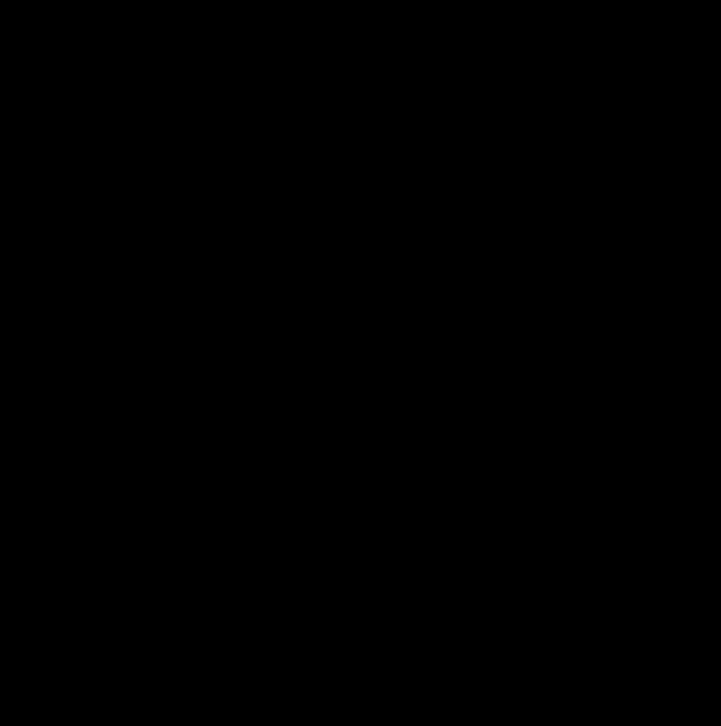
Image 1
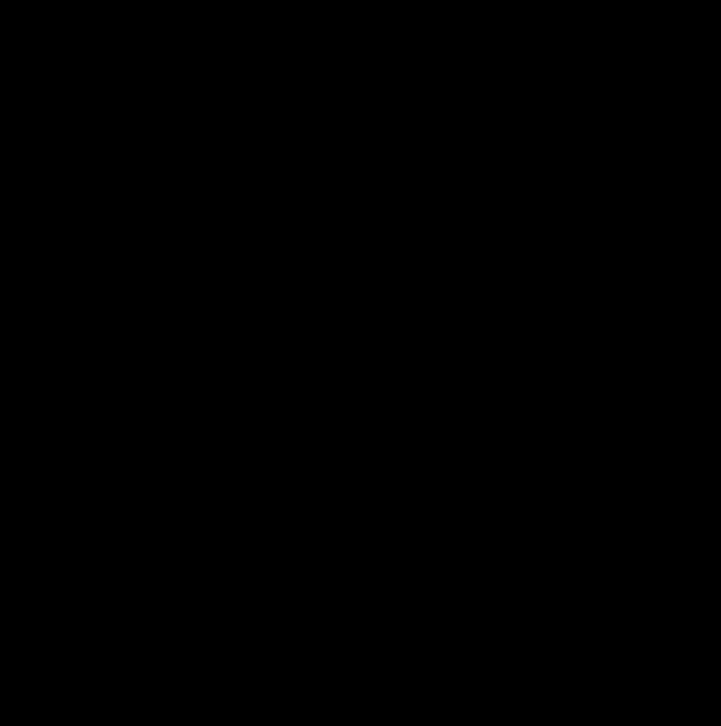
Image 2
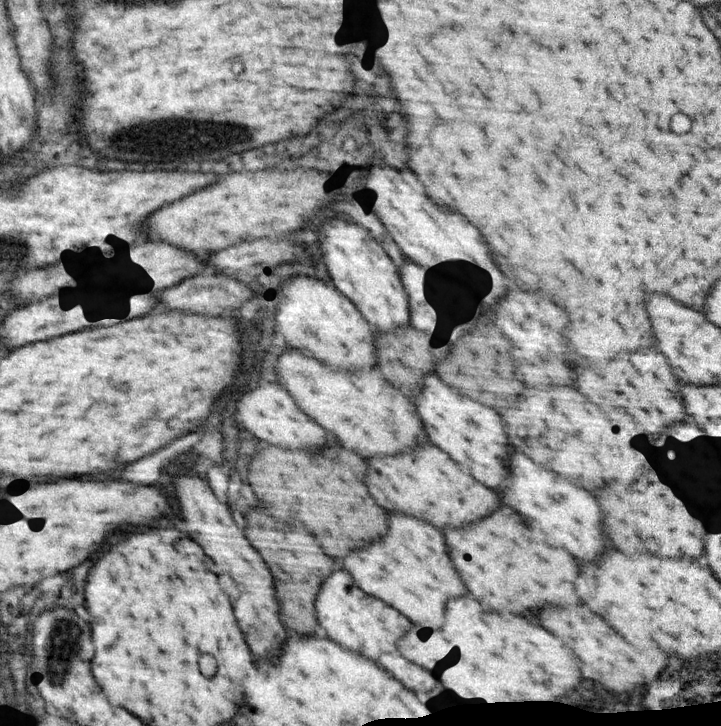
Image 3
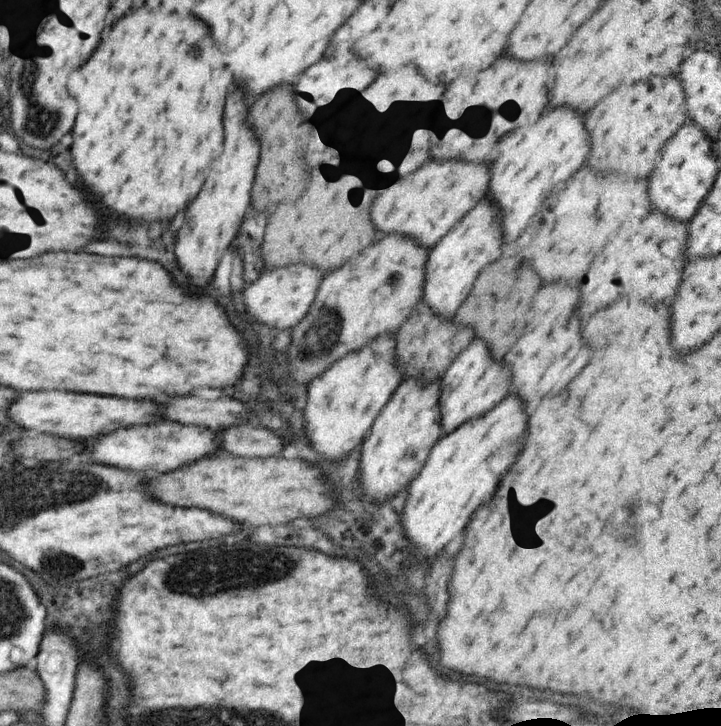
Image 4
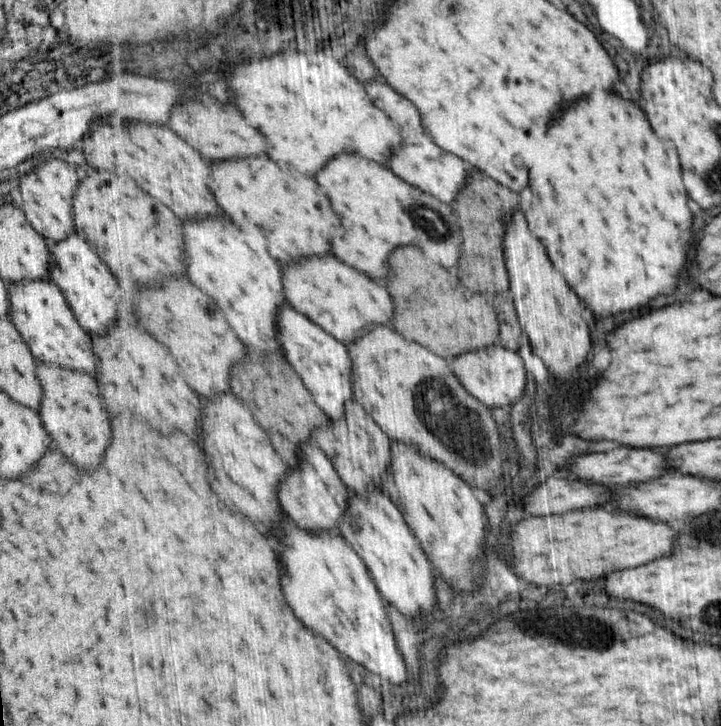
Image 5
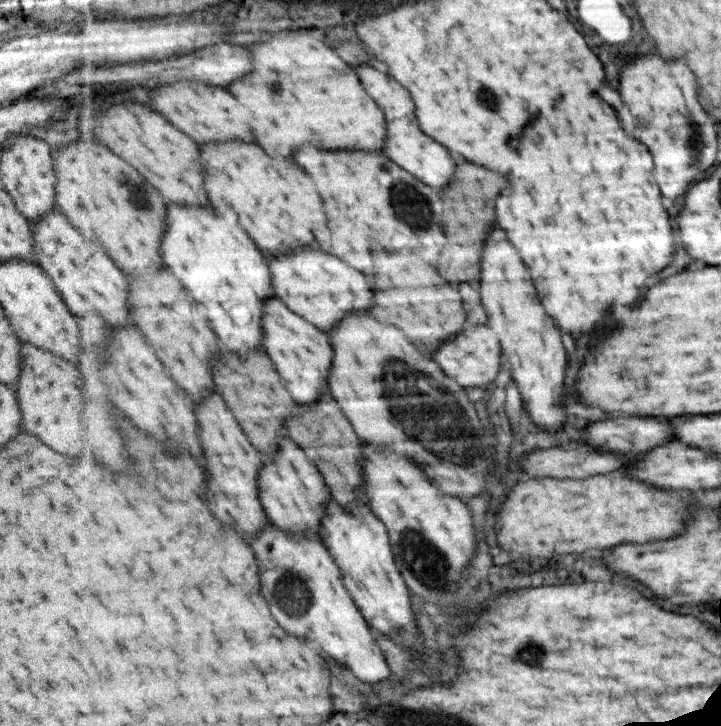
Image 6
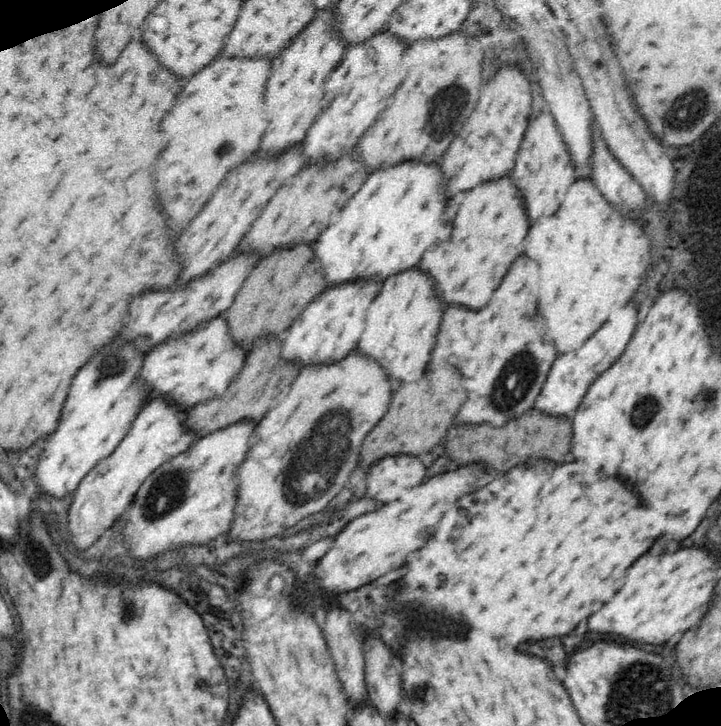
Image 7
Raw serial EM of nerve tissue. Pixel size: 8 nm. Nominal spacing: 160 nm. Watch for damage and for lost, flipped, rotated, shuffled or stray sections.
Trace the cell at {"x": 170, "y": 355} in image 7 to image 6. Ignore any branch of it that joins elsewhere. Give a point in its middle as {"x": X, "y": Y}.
{"x": 292, "y": 489}

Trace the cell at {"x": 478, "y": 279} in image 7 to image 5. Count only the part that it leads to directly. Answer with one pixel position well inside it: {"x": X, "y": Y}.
{"x": 298, "y": 218}

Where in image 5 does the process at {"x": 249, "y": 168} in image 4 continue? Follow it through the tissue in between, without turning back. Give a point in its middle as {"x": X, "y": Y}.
{"x": 552, "y": 313}

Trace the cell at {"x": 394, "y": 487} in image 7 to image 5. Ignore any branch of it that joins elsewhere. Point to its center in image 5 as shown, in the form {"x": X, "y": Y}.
{"x": 497, "y": 376}

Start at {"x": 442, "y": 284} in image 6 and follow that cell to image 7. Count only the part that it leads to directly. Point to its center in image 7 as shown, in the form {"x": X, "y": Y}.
{"x": 420, "y": 416}

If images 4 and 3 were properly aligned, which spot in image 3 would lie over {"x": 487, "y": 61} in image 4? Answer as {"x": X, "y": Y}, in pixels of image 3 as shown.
{"x": 499, "y": 594}

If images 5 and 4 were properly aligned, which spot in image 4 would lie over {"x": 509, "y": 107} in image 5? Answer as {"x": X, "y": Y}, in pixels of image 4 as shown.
{"x": 235, "y": 46}

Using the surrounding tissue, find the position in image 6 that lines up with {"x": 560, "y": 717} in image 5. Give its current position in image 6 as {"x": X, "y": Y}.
{"x": 513, "y": 688}

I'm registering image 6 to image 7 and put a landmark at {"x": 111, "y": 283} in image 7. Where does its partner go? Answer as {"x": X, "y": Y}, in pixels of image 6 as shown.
{"x": 213, "y": 580}

